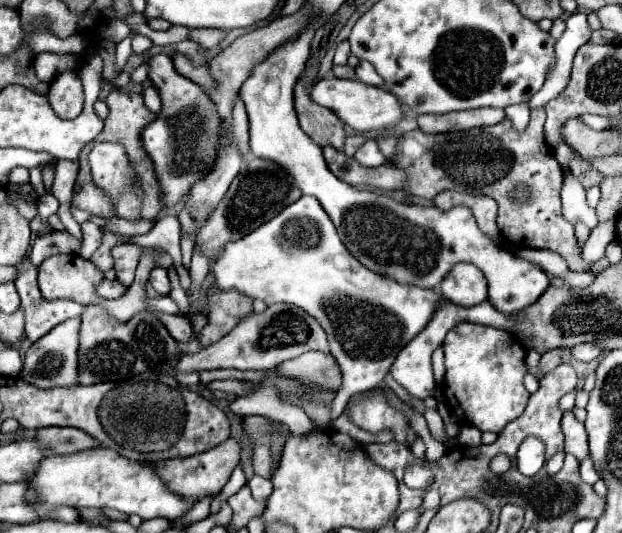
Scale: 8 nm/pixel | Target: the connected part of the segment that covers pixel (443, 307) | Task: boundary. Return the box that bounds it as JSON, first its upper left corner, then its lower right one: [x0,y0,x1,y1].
[390,300,514,400]

